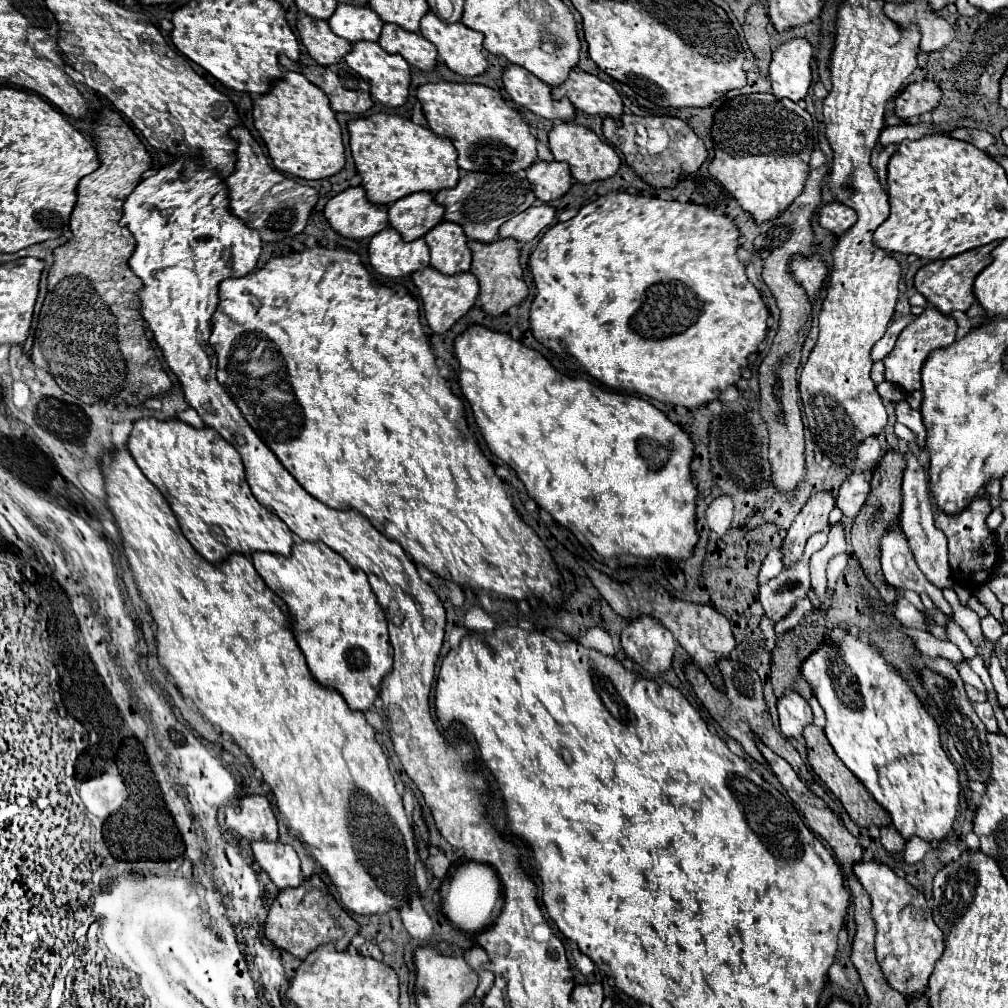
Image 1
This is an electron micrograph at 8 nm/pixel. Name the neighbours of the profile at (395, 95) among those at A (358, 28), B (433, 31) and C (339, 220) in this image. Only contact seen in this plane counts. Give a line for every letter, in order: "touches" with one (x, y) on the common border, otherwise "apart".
A: touches (365, 40)
B: apart
C: apart

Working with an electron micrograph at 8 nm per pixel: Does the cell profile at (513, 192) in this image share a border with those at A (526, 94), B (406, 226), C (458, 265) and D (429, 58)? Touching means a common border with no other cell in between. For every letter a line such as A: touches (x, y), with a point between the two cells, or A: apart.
A: apart
B: touches (440, 206)
C: touches (459, 225)
D: apart

